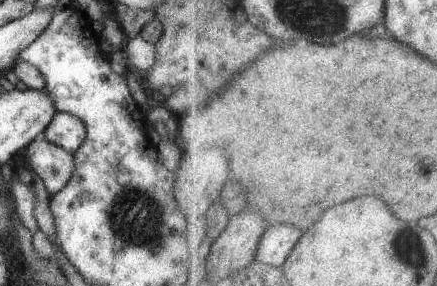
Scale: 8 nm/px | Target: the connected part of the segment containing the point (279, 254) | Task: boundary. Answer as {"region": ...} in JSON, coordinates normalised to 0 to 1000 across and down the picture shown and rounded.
{"region":[[[625,783],[600,832],[588,906],[606,923],[650,934],[673,867],[696,829],[691,797],[673,783]]]}

